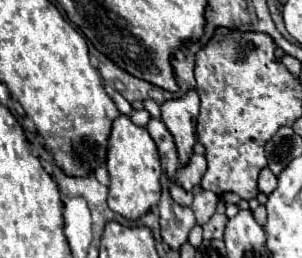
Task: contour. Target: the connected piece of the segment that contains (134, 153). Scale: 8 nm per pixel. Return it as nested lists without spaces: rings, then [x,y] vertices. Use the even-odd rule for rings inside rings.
[[[120,115],[112,123],[108,151],[106,151],[106,167],[110,175],[108,185],[108,203],[110,209],[120,213],[126,219],[138,219],[146,211],[158,205],[160,201],[160,155],[154,139],[144,127],[132,123],[128,115]]]

